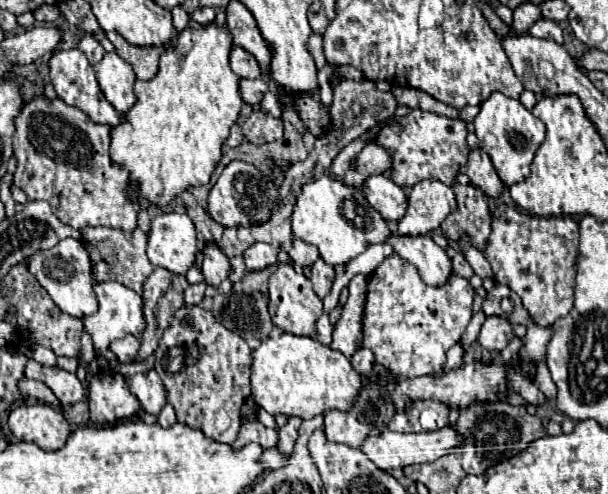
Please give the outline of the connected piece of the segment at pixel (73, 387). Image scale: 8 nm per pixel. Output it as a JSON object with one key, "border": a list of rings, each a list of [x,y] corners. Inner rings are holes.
{"border":[[[30,358],[26,364],[26,378],[34,378],[34,380],[44,382],[64,406],[72,406],[76,402],[86,400],[84,388],[80,384],[80,380],[76,378],[76,374],[70,374],[66,370],[46,368]]]}

